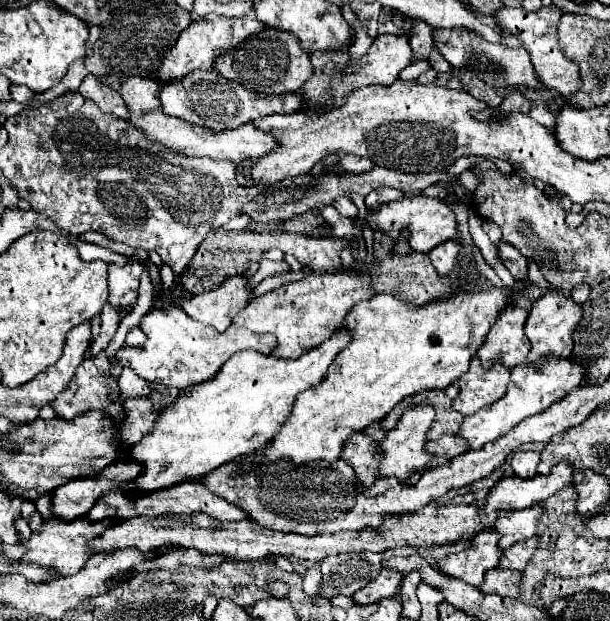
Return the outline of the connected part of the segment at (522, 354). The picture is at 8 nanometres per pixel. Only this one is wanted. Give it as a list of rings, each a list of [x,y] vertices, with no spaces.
[[[505,307],[497,321],[491,325],[483,345],[477,351],[483,369],[499,361],[505,367],[515,367],[525,363],[527,353],[531,349],[529,339],[523,333],[523,323],[527,319],[527,309],[521,307]]]

